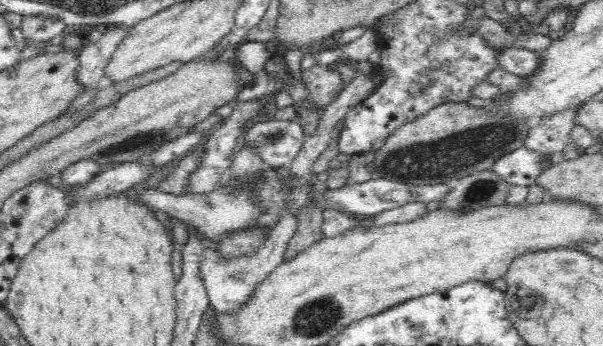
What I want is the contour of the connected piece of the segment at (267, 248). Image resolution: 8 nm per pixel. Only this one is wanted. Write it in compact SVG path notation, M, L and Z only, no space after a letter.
M284 206L279 217L274 230L270 230L268 241L248 257L236 257L227 261L212 248L204 251L200 274L209 298L209 306L214 311L232 313L242 309L248 303L248 299L252 299L252 293L256 293L256 287L264 283L264 279L268 279L268 275L272 275L272 271L284 262L283 256L287 251L288 242L299 230L299 215L288 212L288 208Z

